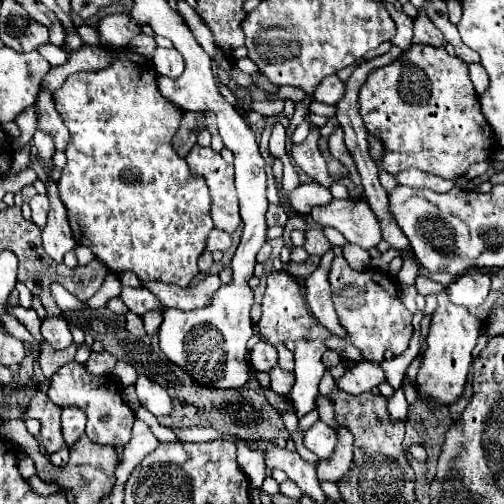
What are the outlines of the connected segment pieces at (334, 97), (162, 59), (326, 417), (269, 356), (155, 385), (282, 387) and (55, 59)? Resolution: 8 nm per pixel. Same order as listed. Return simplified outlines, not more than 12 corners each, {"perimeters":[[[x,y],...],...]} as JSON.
{"perimeters":[[[327,76],[313,96],[325,104],[343,98],[345,82],[339,76]],[[159,48],[153,64],[159,76],[181,76],[183,58],[175,48]],[[325,396],[317,398],[319,418],[339,428],[333,418],[333,402]],[[269,342],[251,350],[255,370],[269,372],[277,364],[277,350]],[[139,376],[139,402],[153,416],[167,416],[173,398],[159,382]],[[277,366],[269,372],[271,388],[289,394],[295,380],[293,372]],[[53,44],[41,46],[41,54],[51,66],[63,66],[67,52]]]}

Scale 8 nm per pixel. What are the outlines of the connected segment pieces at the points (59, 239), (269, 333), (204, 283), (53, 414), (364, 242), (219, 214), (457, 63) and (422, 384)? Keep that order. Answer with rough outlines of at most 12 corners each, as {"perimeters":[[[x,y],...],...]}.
{"perimeters":[[[47,180],[51,210],[43,228],[43,248],[53,260],[77,242],[59,200],[57,182]],[[269,274],[255,328],[275,344],[335,336],[309,314],[301,280]],[[217,274],[179,288],[159,280],[143,282],[163,306],[195,310],[207,306],[219,288]],[[35,388],[22,420],[41,422],[49,454],[65,446],[61,410],[41,388]],[[365,200],[315,206],[311,218],[365,250],[383,240]],[[195,144],[187,164],[207,180],[215,228],[241,222],[233,166]],[[413,44],[359,114],[377,168],[447,180],[497,146],[467,64]],[[437,294],[417,374],[431,406],[463,394],[481,320]]]}

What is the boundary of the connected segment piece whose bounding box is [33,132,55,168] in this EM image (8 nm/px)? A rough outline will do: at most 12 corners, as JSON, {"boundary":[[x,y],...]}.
{"boundary":[[35,132],[33,142],[37,154],[51,168],[51,156],[55,152],[51,136]]}

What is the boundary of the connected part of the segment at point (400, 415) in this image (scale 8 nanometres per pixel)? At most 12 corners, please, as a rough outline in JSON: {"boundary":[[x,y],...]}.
{"boundary":[[405,382],[389,398],[389,414],[395,420],[407,420]]}

